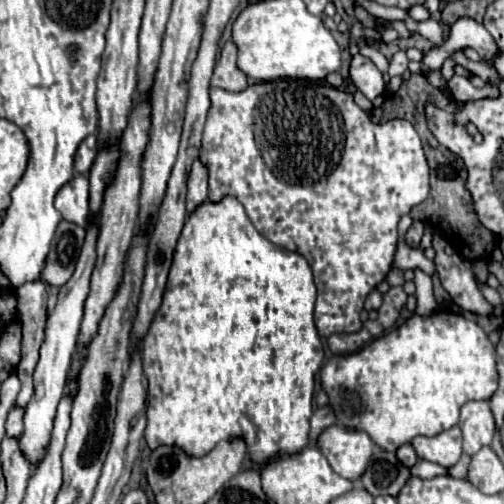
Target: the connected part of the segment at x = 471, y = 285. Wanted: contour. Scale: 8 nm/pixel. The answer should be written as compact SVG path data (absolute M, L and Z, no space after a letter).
M435 234L433 238L433 248L435 248L435 268L439 274L439 280L443 284L443 288L447 290L447 294L451 296L451 300L469 312L481 314L481 316L489 316L493 312L491 304L483 298L475 276L471 272L471 264L465 262L459 254L447 256L445 254L445 240Z

